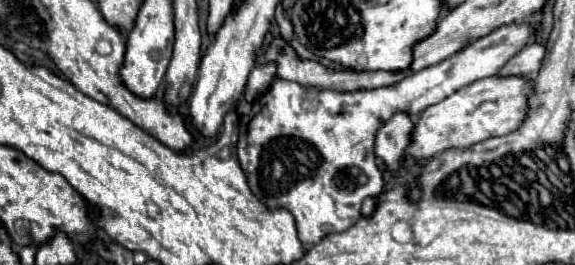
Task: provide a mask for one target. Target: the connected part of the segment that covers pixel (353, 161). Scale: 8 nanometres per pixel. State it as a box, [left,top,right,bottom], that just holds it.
[237,24,533,244]

